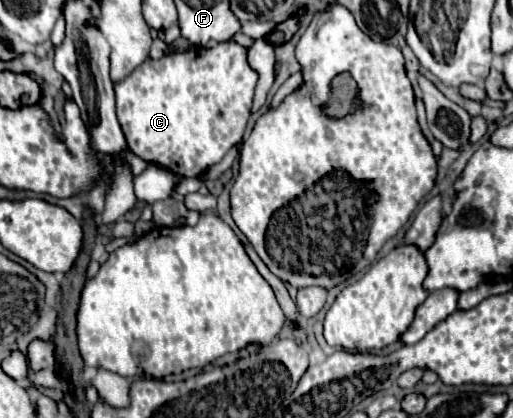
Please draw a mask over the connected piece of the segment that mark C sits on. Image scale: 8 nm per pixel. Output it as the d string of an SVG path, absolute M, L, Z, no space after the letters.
M221 42L215 48L189 48L185 52L167 52L161 60L147 58L123 82L115 84L117 118L129 142L129 148L145 162L159 164L173 174L201 176L209 166L221 162L235 142L241 142L251 114L257 72L247 62L247 48L237 42Z

